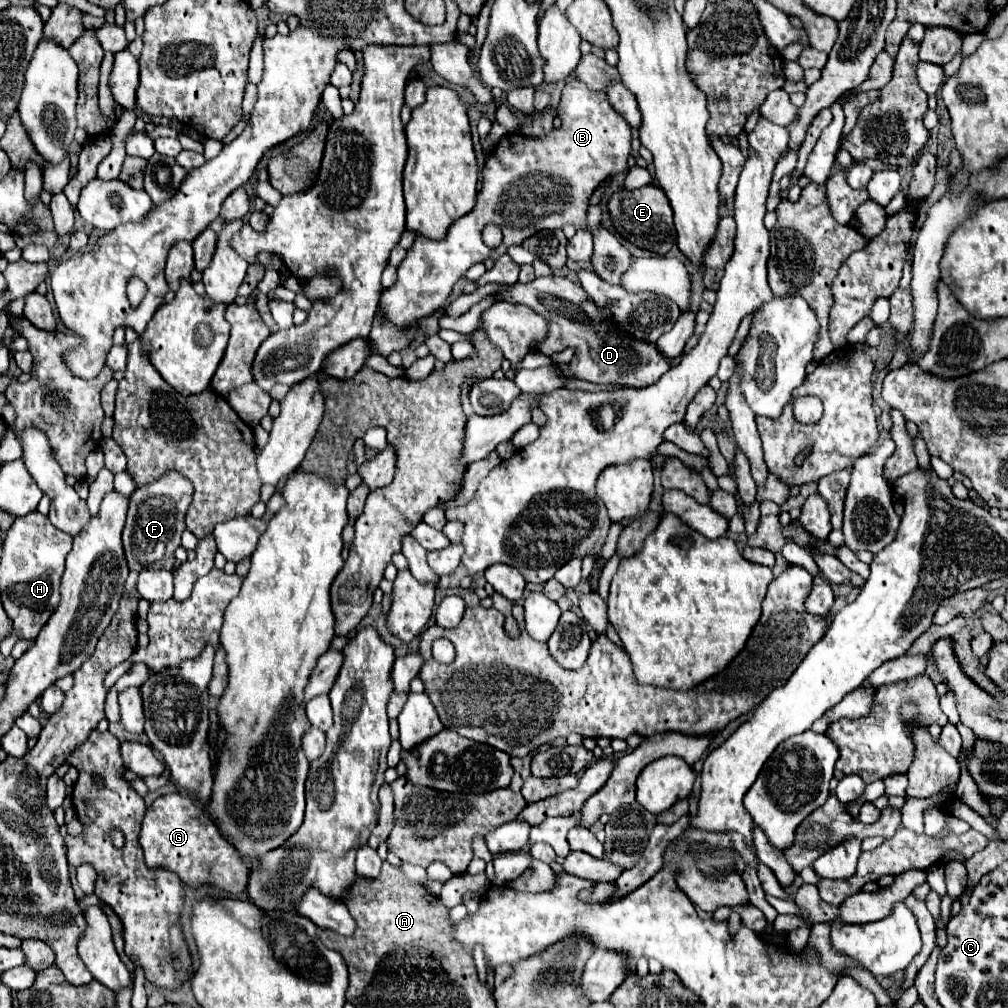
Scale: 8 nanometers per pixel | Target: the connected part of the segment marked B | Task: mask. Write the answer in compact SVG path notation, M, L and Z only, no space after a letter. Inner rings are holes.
M580 80L566 82L566 86L562 90L562 100L560 100L558 112L560 112L560 120L562 120L560 130L552 130L550 134L540 136L540 138L530 138L530 136L522 136L522 134L508 134L502 138L502 142L492 150L492 154L486 160L484 186L480 188L480 192L476 196L476 206L468 214L464 214L462 218L454 220L452 226L448 228L448 234L442 240L432 240L432 238L426 240L422 234L416 236L412 248L408 250L408 256L398 266L396 284L386 288L380 296L378 314L382 318L386 318L390 324L398 326L398 330L406 330L410 324L434 314L434 310L438 310L444 304L444 300L448 298L456 280L460 276L464 276L472 264L484 262L486 258L496 260L500 254L506 252L508 246L522 244L526 240L526 236L536 234L538 230L554 230L554 228L562 228L566 224L574 224L574 228L584 226L588 198L592 196L592 192L608 176L622 172L628 166L632 128L618 112L612 110L604 92L594 92L594 90L586 88ZM488 222L502 226L504 240L502 240L500 248L488 248L480 240L480 232Z

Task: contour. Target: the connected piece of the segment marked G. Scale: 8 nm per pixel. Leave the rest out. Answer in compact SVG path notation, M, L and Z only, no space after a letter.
M168 794L154 800L146 810L140 830L140 846L150 868L166 868L180 876L184 884L214 884L230 894L240 894L248 886L250 868L240 860L238 850L222 836L212 818L186 794Z

